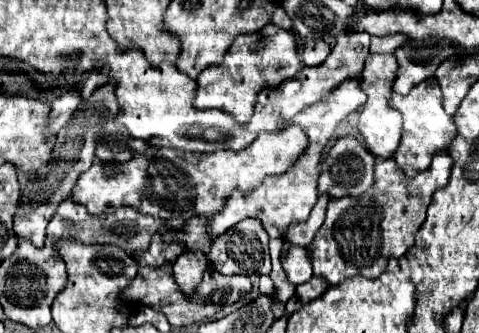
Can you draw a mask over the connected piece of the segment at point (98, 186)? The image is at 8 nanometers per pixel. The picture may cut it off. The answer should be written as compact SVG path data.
M289 125L281 133L261 131L259 137L243 151L215 151L215 153L185 153L177 149L151 149L143 155L135 155L131 161L119 165L115 177L107 175L101 163L95 163L85 171L71 197L77 203L87 205L89 213L103 213L105 205L131 205L141 213L161 217L167 225L181 225L195 215L217 215L225 209L225 201L233 189L249 193L261 185L267 175L281 175L305 149L309 137L299 125Z

